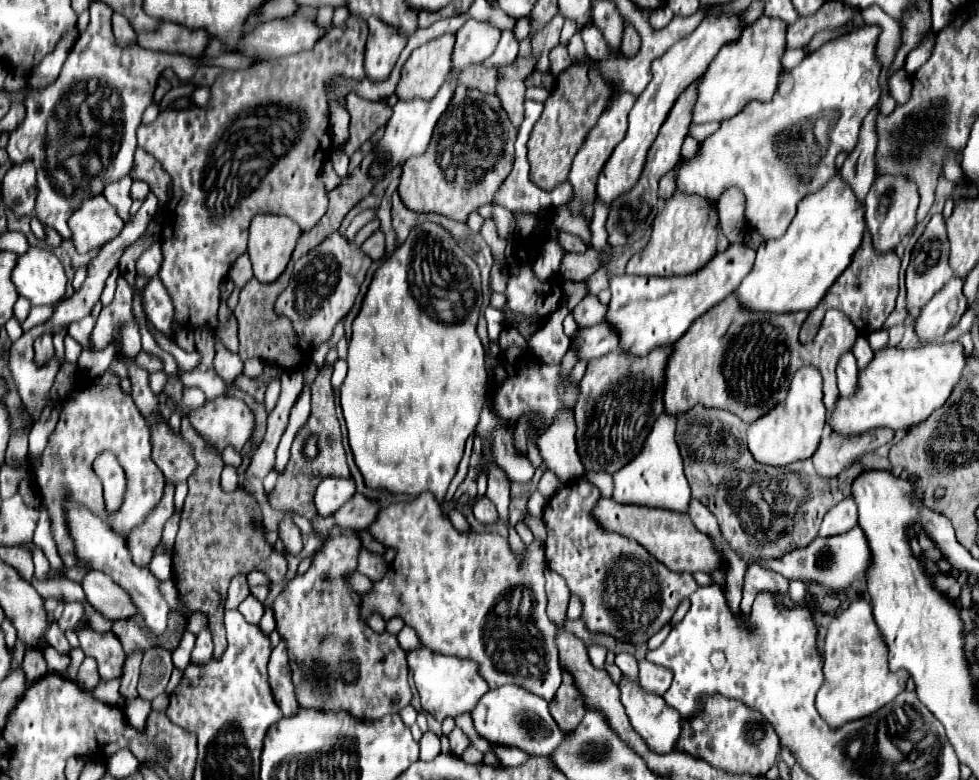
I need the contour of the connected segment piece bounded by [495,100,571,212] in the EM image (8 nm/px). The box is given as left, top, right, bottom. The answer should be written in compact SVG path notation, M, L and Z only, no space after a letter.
M527 100L525 102L525 120L519 128L519 134L517 134L517 142L515 142L515 164L513 164L513 170L511 174L507 176L507 180L503 182L503 186L497 190L495 194L495 202L503 204L507 210L525 210L525 212L539 212L539 208L543 206L549 206L549 208L557 208L557 206L563 206L565 202L569 202L571 198L571 186L569 184L561 184L557 186L555 190L541 190L539 186L535 186L531 180L529 180L529 172L527 172L527 140L529 140L529 134L531 134L531 128L533 124L537 122L537 118L541 116L541 110L543 110L543 104L541 102L533 102L533 100Z

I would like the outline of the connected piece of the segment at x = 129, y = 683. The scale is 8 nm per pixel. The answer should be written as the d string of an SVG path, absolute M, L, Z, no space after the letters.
M133 650L133 654L127 656L125 666L123 666L123 676L121 676L121 694L125 698L135 698L137 696L137 680L139 680L139 664L145 652Z

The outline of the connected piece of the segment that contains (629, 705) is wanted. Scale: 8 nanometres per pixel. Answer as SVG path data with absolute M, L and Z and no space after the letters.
M623 678L621 684L621 702L627 710L627 716L631 718L631 726L635 728L635 732L645 740L645 744L655 752L655 754L669 754L677 748L679 742L679 734L681 734L681 714L677 714L677 710L673 710L671 706L665 704L665 700L657 694L645 694L639 684Z

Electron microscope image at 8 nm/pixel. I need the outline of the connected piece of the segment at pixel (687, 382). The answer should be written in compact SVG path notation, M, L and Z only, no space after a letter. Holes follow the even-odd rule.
M735 294L715 304L703 316L699 316L691 328L673 344L673 352L665 366L663 404L665 414L679 416L691 410L695 404L709 408L723 408L739 416L745 424L755 422L761 414L771 410L777 402L787 398L789 382L793 372L805 364L813 364L823 374L823 402L833 408L839 390L835 368L845 352L851 352L859 336L857 326L841 314L841 310L827 310L819 334L813 342L799 342L799 328L805 322L807 312L771 314L771 312L749 312L739 306ZM727 362L743 362L743 400L731 394L725 378Z

